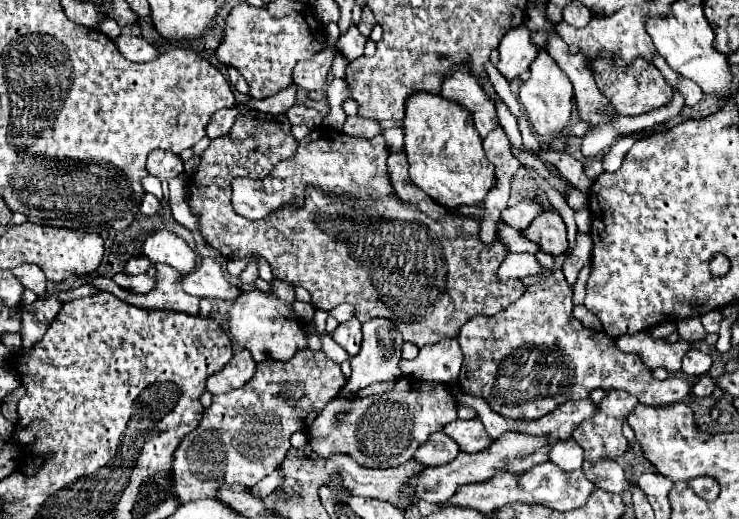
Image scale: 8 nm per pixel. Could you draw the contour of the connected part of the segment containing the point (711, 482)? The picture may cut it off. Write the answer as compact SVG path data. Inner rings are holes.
M700 476L700 478L690 480L690 486L704 500L714 500L720 494L720 486L716 484L714 478L708 478L708 476Z

